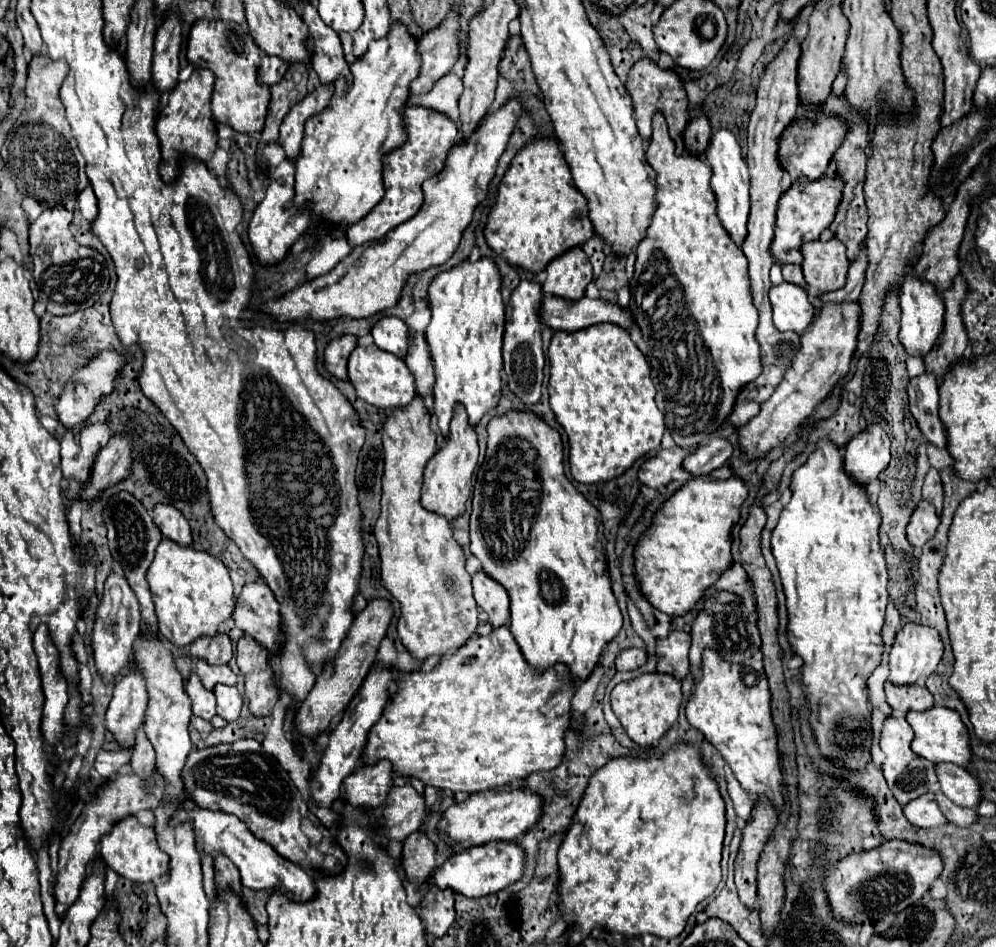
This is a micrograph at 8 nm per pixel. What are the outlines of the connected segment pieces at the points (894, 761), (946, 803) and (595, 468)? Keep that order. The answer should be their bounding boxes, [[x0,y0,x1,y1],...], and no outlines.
[[881,716,939,806],[935,790,979,828],[549,324,665,482]]

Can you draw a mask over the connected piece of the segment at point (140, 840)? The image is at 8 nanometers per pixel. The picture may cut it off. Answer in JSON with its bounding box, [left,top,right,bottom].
[101,816,169,882]

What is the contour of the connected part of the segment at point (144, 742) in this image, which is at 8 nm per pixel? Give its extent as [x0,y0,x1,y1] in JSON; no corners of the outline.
[131,724,155,776]

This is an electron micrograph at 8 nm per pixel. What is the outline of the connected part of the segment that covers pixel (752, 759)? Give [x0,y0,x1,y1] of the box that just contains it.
[687,652,785,810]

